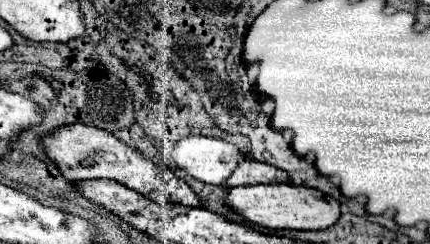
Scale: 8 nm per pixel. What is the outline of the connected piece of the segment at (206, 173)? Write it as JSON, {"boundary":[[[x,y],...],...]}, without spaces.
{"boundary":[[[193,135],[177,141],[169,157],[187,175],[203,183],[223,185],[243,159],[243,153],[227,141]]]}

